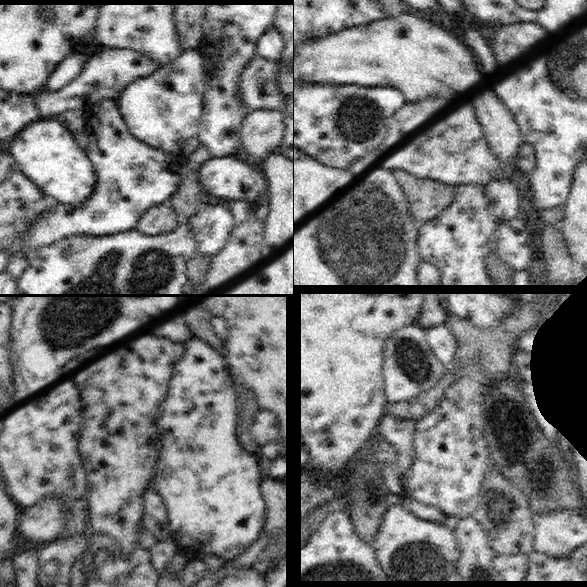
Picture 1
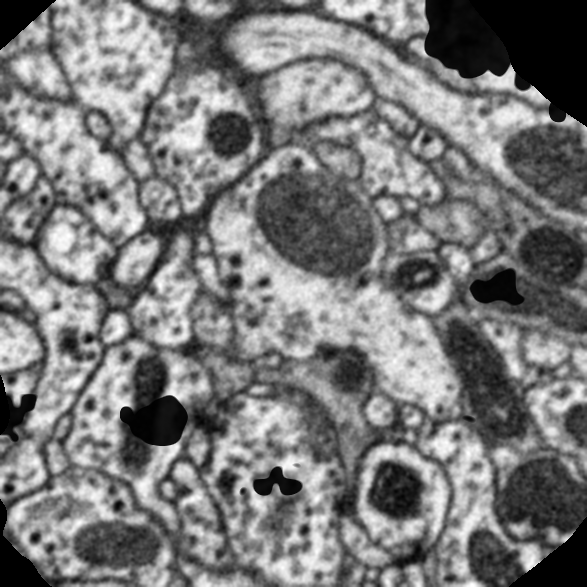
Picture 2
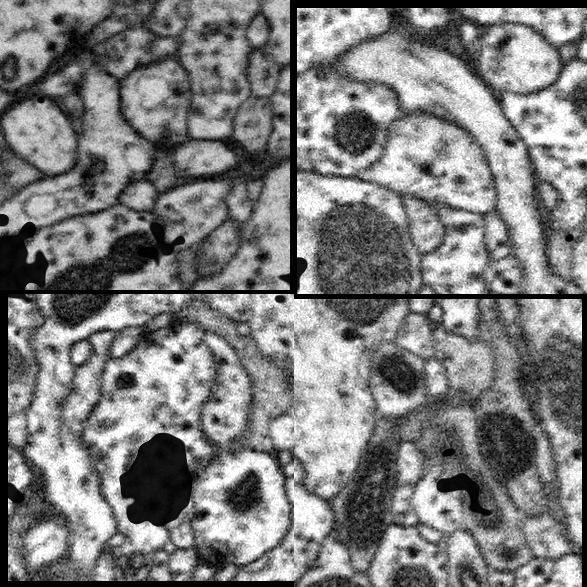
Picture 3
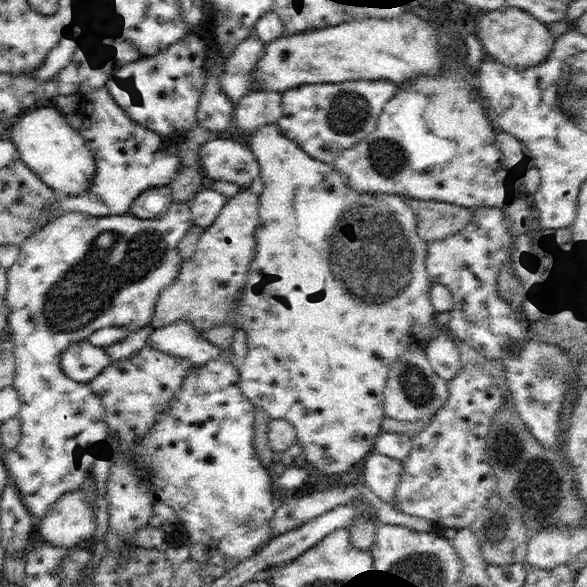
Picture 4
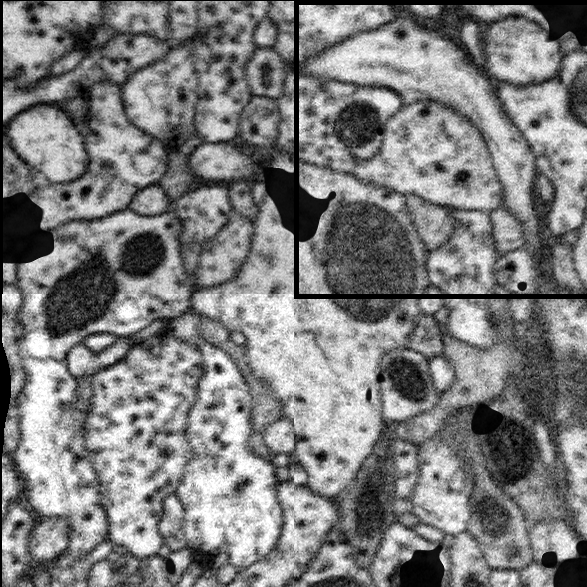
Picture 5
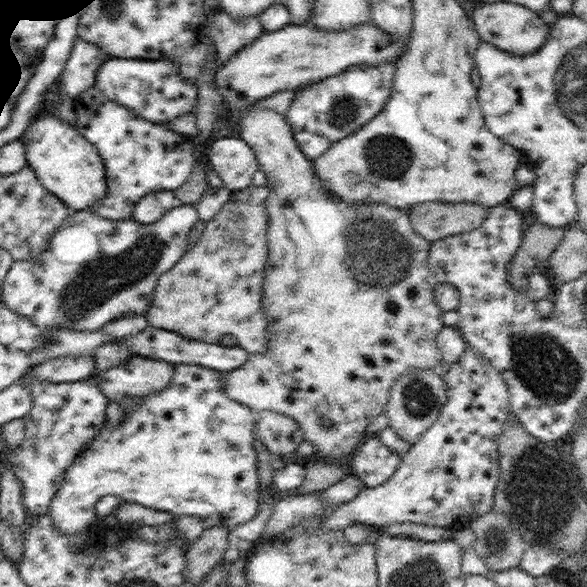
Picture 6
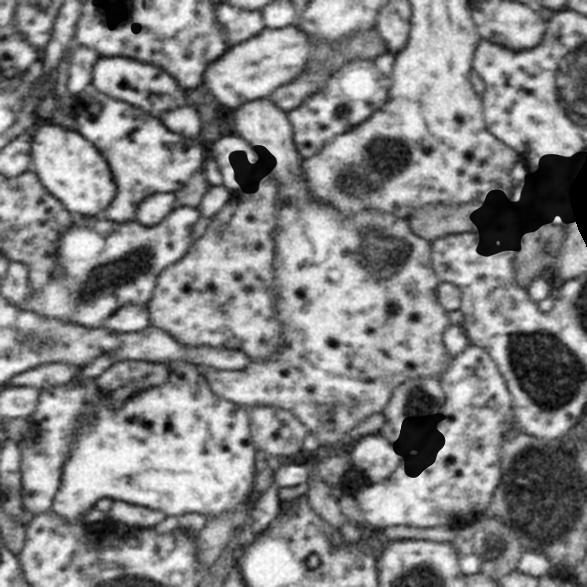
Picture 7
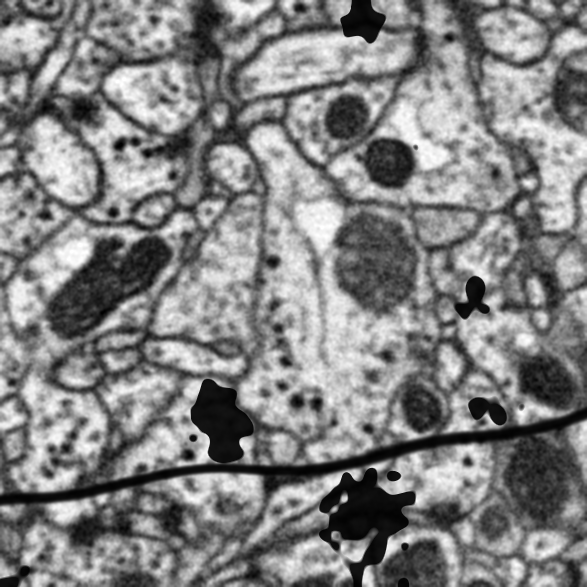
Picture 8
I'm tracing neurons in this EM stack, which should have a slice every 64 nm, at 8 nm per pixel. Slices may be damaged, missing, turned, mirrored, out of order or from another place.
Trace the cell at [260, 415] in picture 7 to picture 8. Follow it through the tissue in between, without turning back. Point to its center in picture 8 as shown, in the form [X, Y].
[283, 447]

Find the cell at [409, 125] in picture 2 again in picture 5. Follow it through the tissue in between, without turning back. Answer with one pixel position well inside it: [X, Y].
[509, 233]

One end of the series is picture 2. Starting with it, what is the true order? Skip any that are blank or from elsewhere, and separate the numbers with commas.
2, 3, 5, 1, 4, 8, 6, 7

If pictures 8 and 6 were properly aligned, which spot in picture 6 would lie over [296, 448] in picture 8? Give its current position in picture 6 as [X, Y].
[294, 434]

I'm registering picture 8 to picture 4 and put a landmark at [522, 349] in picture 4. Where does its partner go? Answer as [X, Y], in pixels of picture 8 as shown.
[524, 361]

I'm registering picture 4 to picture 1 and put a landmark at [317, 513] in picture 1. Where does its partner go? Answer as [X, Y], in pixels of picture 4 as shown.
[315, 528]

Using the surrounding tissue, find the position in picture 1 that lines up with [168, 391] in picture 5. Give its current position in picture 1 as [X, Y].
[150, 381]

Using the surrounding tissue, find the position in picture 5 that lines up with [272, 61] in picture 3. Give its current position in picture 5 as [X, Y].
[278, 66]

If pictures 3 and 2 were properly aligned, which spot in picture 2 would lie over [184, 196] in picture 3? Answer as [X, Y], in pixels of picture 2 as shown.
[153, 294]

